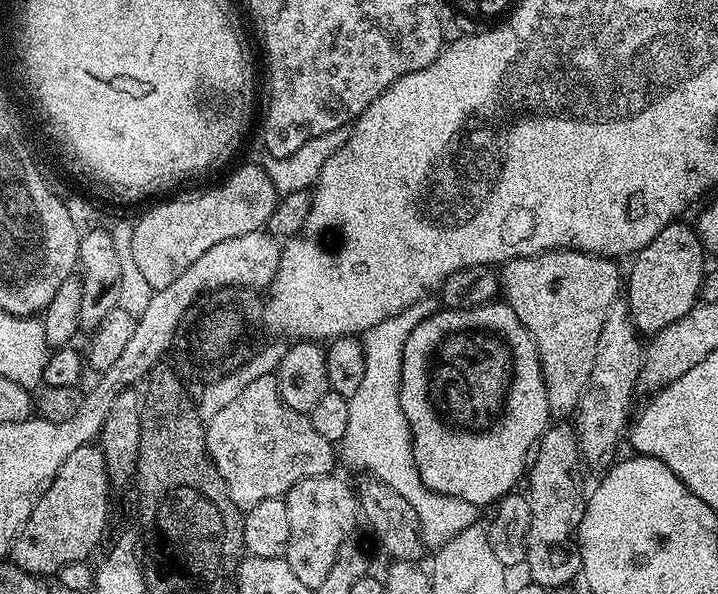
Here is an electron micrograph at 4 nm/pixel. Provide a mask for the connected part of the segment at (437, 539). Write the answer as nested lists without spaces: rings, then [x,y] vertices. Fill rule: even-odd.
[[[429,298],[427,300],[419,300],[414,302],[414,306],[410,306],[406,310],[402,310],[402,314],[394,314],[394,318],[386,318],[386,322],[378,322],[378,326],[370,326],[370,330],[366,330],[362,334],[362,343],[364,353],[366,354],[366,374],[362,377],[362,383],[358,385],[358,391],[353,396],[348,397],[348,405],[350,406],[350,419],[346,426],[346,434],[342,441],[342,460],[345,465],[350,462],[350,450],[352,450],[352,460],[360,460],[360,462],[368,462],[368,466],[378,466],[384,464],[386,466],[404,466],[404,492],[406,498],[410,498],[410,506],[414,506],[414,510],[420,519],[420,530],[424,534],[425,545],[429,549],[435,550],[441,548],[446,542],[450,542],[450,538],[454,538],[458,534],[462,534],[462,530],[466,530],[471,524],[477,523],[481,519],[481,505],[471,504],[470,502],[462,502],[453,496],[443,496],[440,492],[431,492],[422,482],[422,478],[418,474],[418,466],[414,462],[414,454],[412,453],[412,435],[408,429],[406,422],[406,414],[402,414],[402,406],[400,405],[400,379],[402,378],[402,352],[406,338],[410,338],[410,330],[414,330],[414,326],[418,326],[418,322],[422,322],[426,317],[431,316],[433,312],[441,311],[442,305],[439,299]],[[406,484],[412,484],[414,492],[408,492]]]

